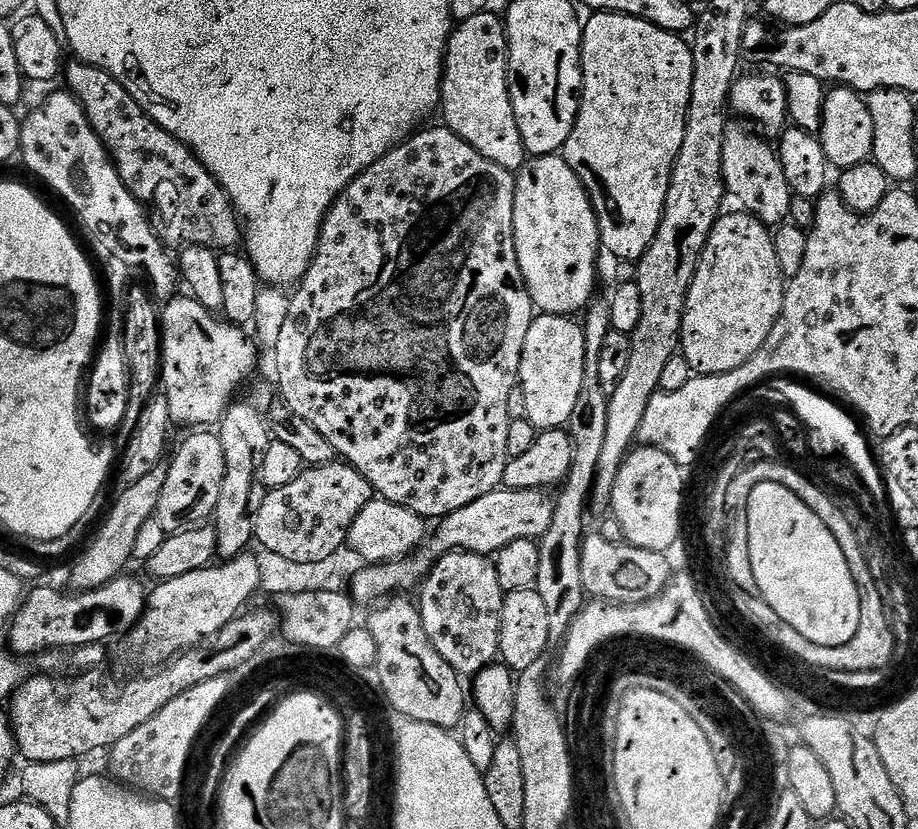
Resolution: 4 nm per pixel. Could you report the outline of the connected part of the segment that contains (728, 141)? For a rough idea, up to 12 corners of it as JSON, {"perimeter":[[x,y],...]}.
{"perimeter":[[729,123],[722,174],[729,197],[763,224],[790,217],[792,187],[777,149]]}

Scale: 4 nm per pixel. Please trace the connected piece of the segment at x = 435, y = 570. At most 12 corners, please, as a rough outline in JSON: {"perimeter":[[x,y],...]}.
{"perimeter":[[447,552],[418,589],[426,634],[461,677],[497,663],[495,559]]}

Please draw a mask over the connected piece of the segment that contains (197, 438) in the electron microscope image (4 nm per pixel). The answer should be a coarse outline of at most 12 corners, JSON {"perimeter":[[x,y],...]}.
{"perimeter":[[196,430],[170,460],[154,519],[164,533],[207,525],[226,458]]}

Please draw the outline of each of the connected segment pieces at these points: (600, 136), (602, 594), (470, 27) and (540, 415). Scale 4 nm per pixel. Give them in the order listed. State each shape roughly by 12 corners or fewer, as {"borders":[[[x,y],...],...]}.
{"borders":[[[637,16],[583,21],[562,155],[603,251],[654,242],[694,58]],[[585,535],[582,586],[642,603],[674,573],[663,552]],[[494,12],[453,27],[443,123],[515,174],[526,153]],[[540,314],[518,387],[538,430],[569,423],[581,393],[584,329]]]}

